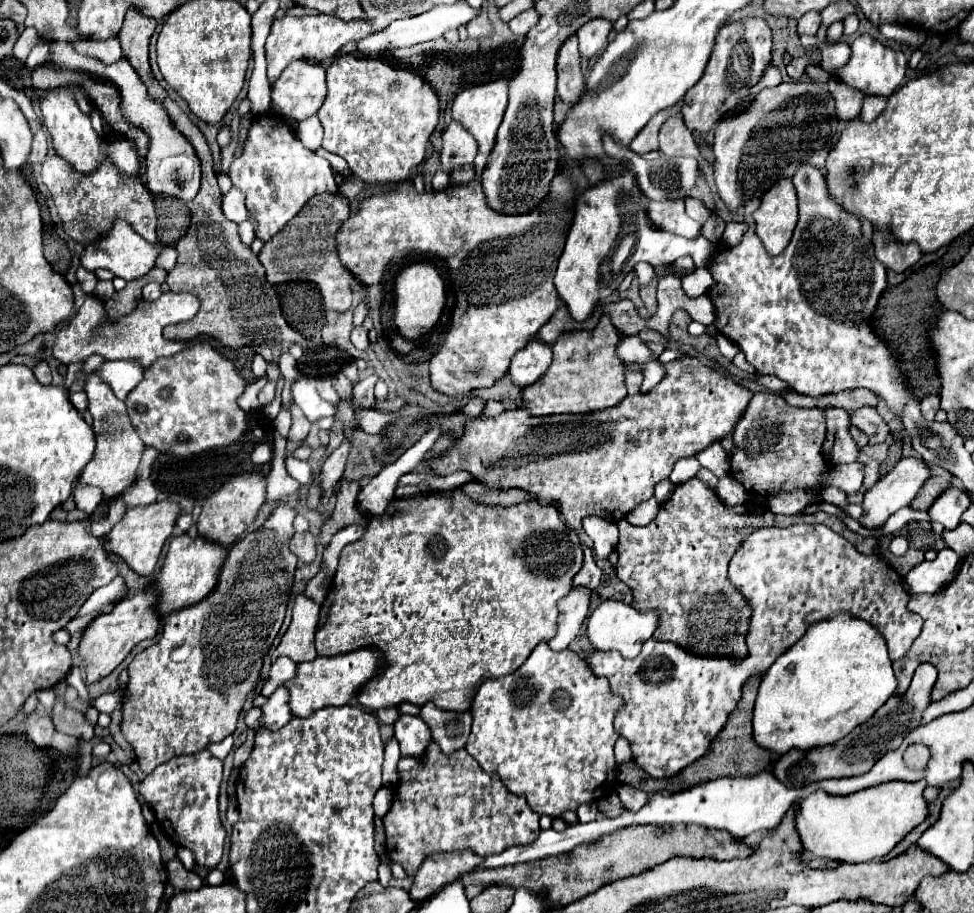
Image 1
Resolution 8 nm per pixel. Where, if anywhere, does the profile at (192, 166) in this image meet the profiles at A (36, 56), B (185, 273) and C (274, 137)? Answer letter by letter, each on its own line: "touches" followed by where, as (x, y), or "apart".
A: touches (49, 52)
B: touches (169, 121)
C: apart

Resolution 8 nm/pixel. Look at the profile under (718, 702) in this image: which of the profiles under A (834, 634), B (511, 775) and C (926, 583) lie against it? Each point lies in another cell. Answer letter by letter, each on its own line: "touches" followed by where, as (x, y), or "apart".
A: touches (832, 617)
B: touches (611, 693)
C: touches (906, 585)

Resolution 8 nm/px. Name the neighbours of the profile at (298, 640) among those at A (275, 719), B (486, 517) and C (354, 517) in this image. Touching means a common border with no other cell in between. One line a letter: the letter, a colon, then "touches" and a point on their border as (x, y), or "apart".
A: apart
B: touches (316, 629)
C: apart

